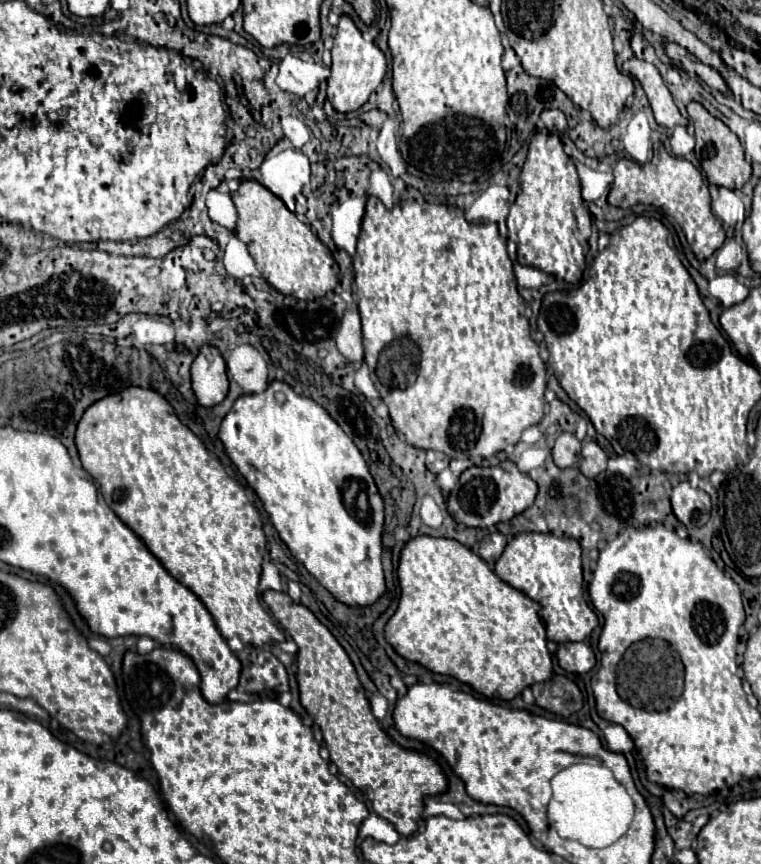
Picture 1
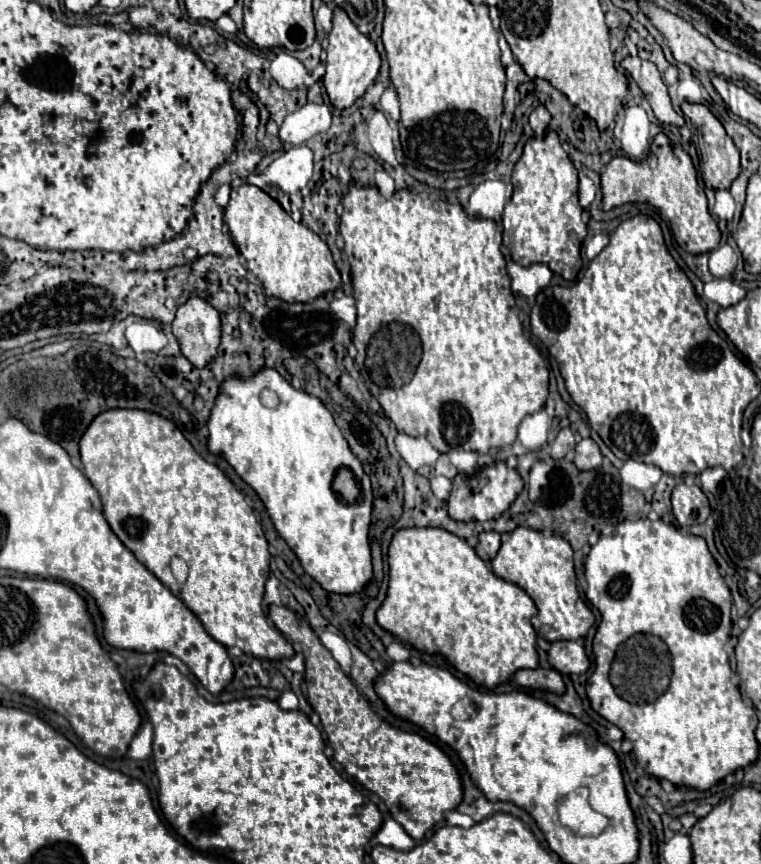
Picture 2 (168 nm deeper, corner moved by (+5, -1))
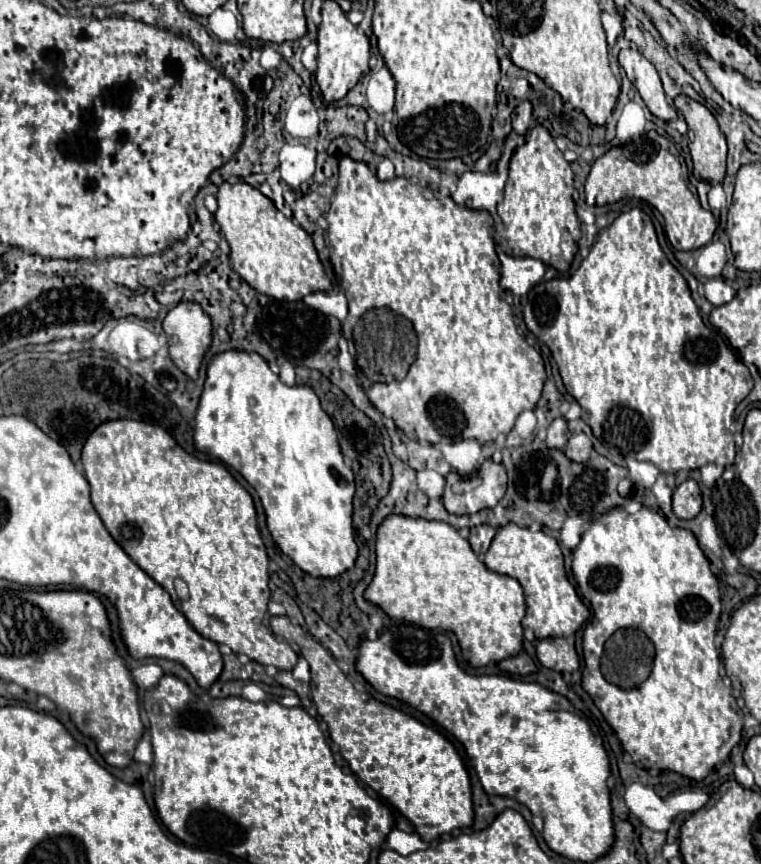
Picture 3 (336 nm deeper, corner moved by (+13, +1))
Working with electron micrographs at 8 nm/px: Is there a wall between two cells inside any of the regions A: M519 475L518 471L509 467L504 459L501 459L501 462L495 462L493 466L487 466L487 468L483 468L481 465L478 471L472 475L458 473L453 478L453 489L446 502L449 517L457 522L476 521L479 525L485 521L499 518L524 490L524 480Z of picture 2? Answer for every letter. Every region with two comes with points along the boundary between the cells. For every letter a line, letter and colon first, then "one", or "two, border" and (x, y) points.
A: one

